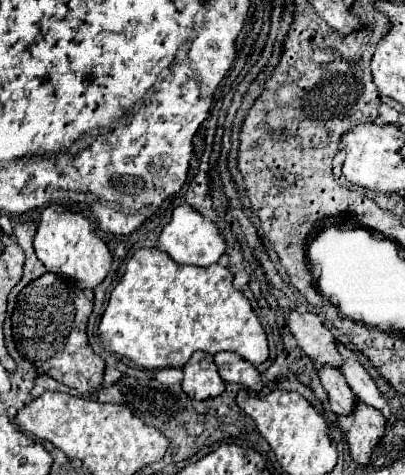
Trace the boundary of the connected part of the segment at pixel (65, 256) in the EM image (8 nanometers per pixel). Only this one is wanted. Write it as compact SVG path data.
M59 205L47 207L41 213L41 223L39 223L39 229L35 233L33 245L35 245L37 259L51 273L67 275L81 289L93 291L107 277L107 273L111 269L111 253L109 253L107 245L97 237L95 225L79 213L63 211L63 207L59 207Z

